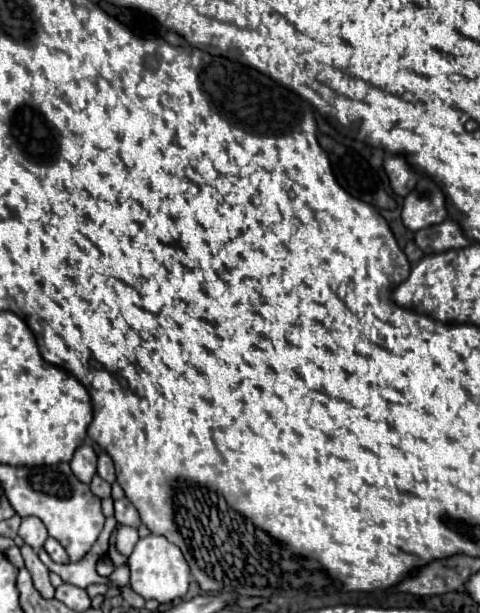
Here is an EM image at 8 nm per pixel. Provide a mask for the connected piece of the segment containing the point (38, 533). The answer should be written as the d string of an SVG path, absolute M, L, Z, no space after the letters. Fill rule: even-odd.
M24 517L22 525L20 525L20 537L24 539L26 545L30 545L34 551L38 551L44 545L44 541L48 539L48 531L38 517Z

